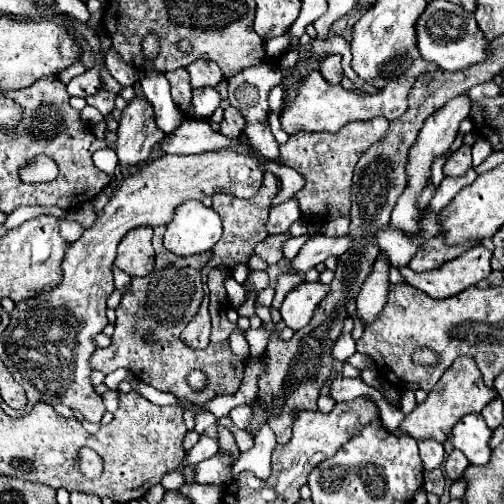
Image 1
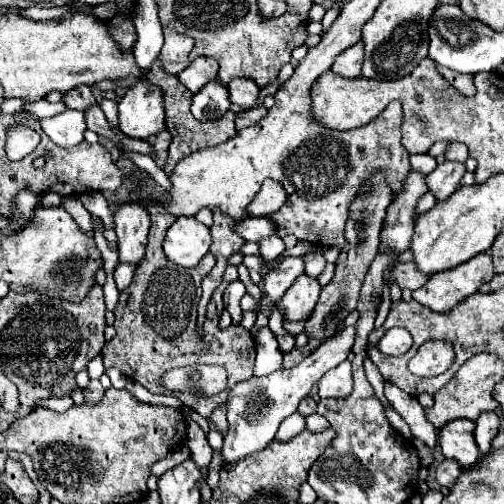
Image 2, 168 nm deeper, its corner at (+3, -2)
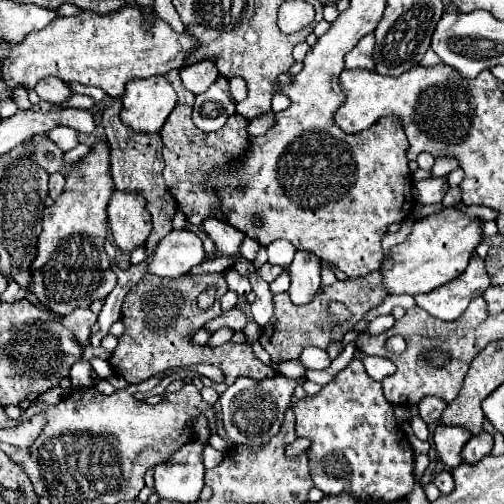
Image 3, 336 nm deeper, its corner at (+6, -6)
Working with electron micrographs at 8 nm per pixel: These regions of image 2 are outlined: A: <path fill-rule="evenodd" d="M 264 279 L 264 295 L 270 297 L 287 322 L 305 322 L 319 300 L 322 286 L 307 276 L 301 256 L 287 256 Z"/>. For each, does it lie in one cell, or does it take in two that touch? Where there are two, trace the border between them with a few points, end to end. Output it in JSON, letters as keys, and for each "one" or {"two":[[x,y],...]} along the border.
{"A":{"two":[[303,272],[280,296],[276,303]]}}

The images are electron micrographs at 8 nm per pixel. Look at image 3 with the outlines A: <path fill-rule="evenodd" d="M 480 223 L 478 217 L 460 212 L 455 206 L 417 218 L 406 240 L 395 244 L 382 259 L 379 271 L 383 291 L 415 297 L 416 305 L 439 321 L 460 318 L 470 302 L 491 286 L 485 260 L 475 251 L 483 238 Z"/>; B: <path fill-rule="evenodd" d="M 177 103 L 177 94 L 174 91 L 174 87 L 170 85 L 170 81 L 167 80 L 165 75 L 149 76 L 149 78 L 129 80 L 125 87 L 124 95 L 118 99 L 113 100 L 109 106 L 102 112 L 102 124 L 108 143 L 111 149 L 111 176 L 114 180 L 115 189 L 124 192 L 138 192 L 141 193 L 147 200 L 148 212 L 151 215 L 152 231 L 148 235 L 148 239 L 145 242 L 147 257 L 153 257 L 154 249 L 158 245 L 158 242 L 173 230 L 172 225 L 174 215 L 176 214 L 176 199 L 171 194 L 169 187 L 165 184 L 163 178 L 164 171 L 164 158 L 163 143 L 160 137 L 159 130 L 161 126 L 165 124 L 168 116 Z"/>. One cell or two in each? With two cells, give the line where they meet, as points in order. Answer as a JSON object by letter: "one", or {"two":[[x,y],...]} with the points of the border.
{"A":{"two":[[474,250],[467,261],[467,265],[457,276],[428,292],[419,293],[416,297]]},"B":{"two":[[120,98],[122,106],[119,117],[123,123],[138,131],[156,131],[158,133]]}}

